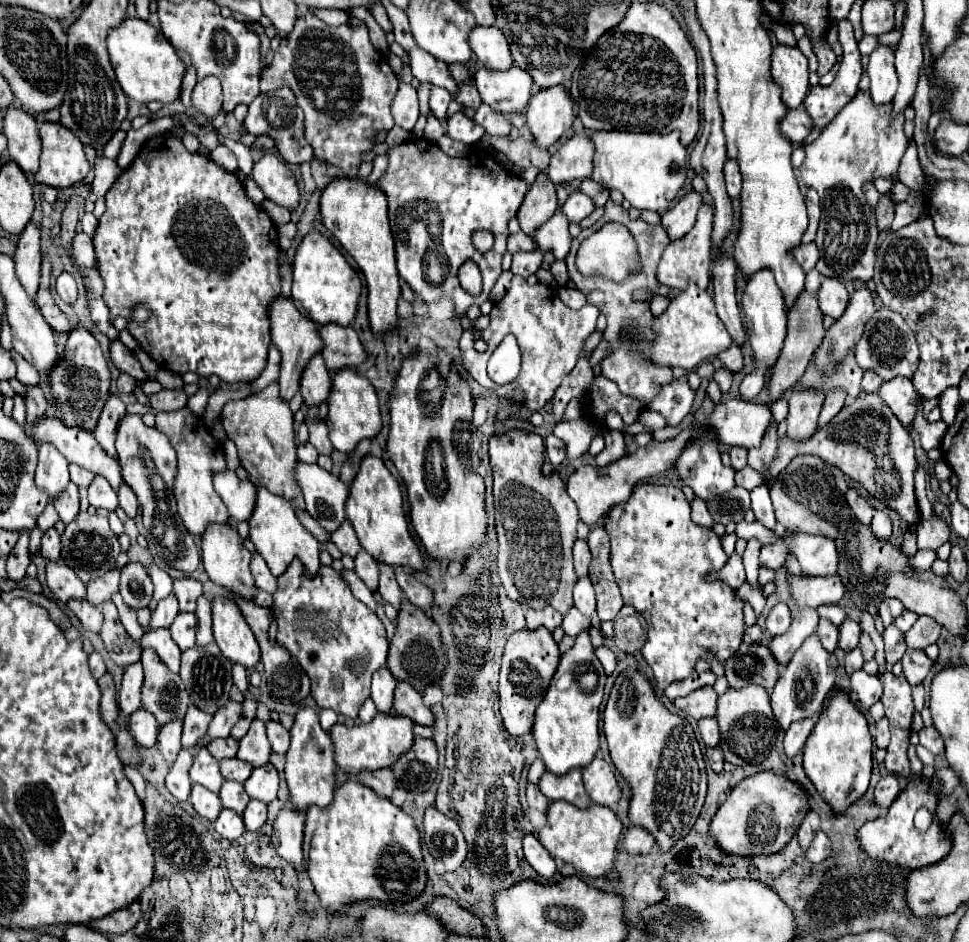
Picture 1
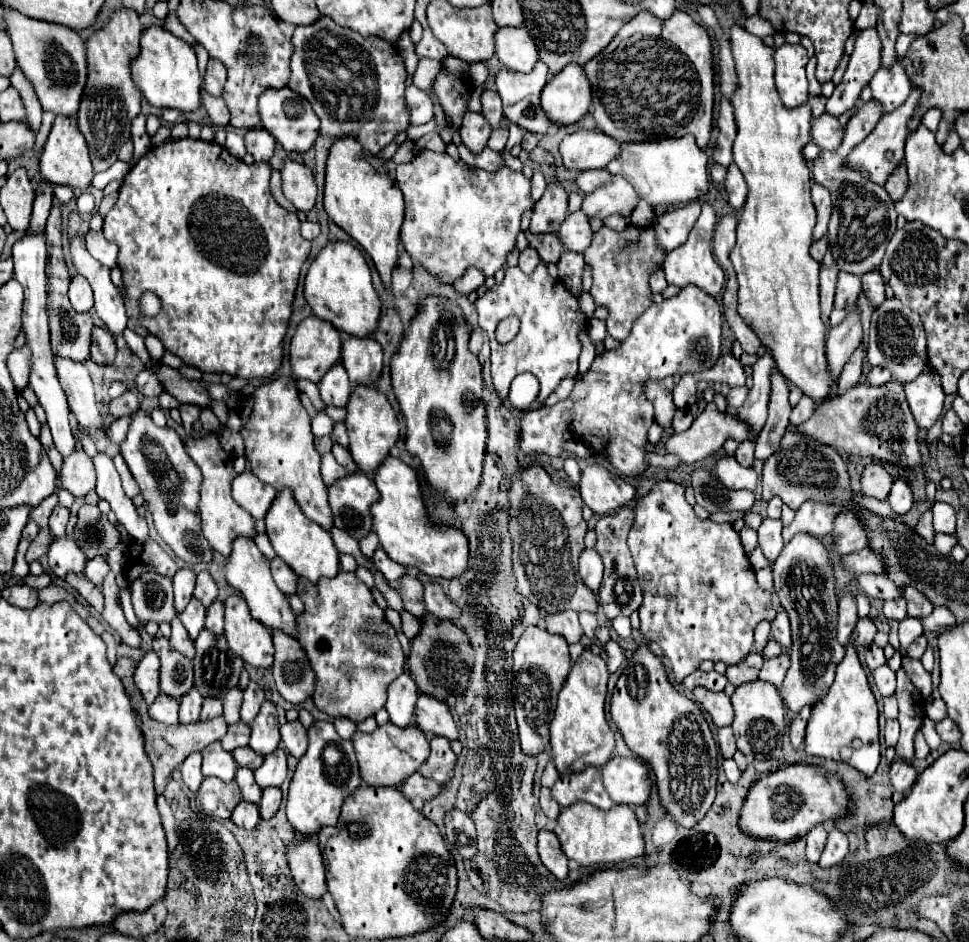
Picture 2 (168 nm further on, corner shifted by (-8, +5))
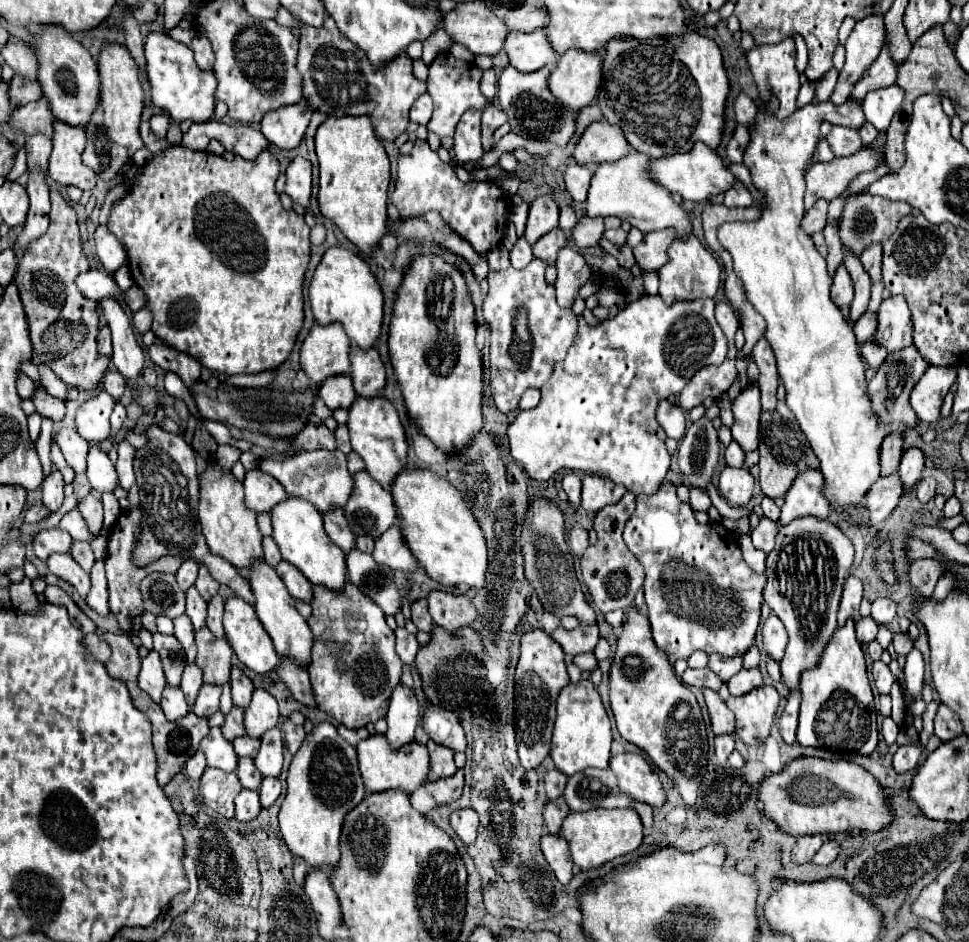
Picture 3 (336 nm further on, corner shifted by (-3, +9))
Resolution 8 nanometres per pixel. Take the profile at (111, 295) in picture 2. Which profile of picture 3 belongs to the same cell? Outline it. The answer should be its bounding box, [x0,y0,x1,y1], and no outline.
[98,298,144,382]

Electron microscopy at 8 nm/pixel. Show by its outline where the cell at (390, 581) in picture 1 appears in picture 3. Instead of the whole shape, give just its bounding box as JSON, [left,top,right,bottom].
[410,598,434,632]

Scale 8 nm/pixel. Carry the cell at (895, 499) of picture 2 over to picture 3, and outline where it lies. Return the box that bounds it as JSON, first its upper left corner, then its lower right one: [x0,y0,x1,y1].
[900,448,924,492]

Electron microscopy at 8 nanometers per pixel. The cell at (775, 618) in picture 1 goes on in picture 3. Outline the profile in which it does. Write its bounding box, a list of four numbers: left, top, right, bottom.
[762,614,788,660]

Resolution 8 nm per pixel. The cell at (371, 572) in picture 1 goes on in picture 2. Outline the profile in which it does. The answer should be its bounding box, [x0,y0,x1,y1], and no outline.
[373,546,407,582]

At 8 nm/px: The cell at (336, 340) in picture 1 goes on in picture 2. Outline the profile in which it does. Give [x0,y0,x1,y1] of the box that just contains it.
[343,336,383,384]

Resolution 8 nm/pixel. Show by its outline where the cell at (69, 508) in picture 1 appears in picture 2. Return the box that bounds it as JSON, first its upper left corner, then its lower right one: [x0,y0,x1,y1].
[61,450,95,498]

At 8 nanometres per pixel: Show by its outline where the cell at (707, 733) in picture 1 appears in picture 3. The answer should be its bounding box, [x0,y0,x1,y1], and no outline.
[716,734,736,766]

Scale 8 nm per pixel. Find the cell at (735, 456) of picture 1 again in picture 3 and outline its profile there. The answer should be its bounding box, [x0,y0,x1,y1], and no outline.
[724,440,746,468]

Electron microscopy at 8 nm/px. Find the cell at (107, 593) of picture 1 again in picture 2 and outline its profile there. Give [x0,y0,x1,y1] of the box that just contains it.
[85,556,109,586]

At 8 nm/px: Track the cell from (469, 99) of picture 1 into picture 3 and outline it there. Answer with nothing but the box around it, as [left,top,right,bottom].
[482,102,506,148]

